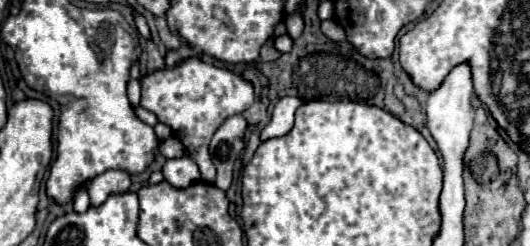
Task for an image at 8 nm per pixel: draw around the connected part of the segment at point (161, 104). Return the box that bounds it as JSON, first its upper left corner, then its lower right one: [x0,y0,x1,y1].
[141,56,255,182]

